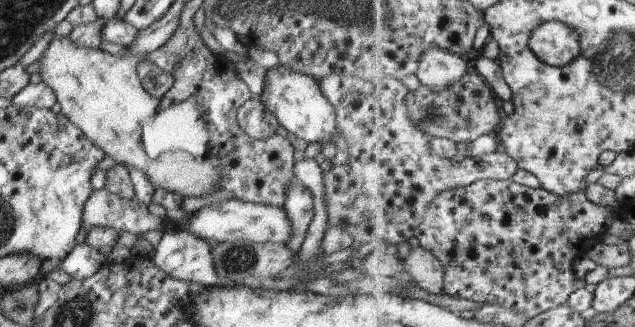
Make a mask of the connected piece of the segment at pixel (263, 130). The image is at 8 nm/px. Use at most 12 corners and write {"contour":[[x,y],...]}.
{"contour":[[247,99],[236,110],[236,121],[252,139],[273,135],[277,119]]}

